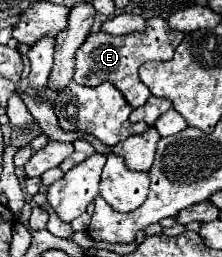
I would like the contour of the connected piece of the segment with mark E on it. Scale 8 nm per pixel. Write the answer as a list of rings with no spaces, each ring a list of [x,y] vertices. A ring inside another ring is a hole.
[[[152,17],[146,21],[144,31],[136,31],[132,35],[112,37],[110,33],[92,33],[86,37],[84,45],[76,51],[76,67],[74,81],[80,85],[96,87],[104,81],[110,81],[130,103],[130,107],[140,107],[150,97],[148,87],[138,77],[138,67],[146,61],[168,61],[174,55],[174,49],[180,45],[182,33],[168,27],[162,17]]]

